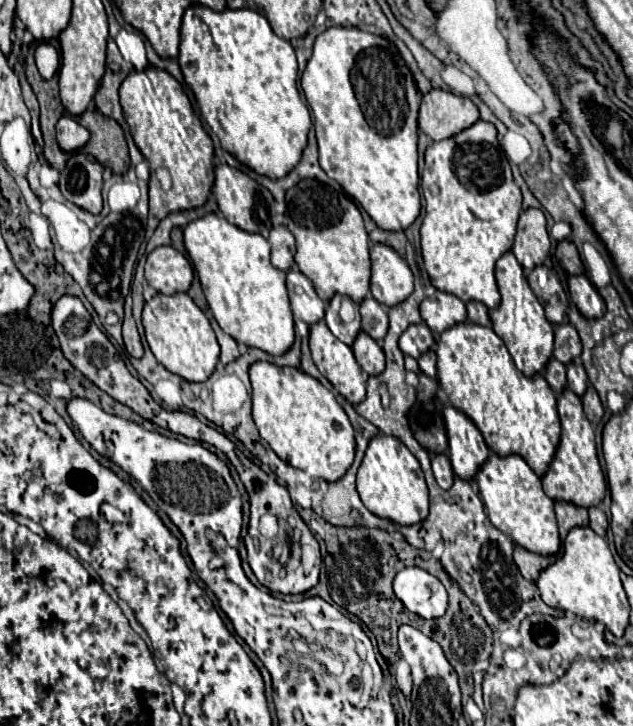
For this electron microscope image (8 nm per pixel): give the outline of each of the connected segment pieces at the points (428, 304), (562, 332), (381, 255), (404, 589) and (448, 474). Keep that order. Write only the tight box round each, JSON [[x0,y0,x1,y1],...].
[[421,290,467,334],[553,324,581,364],[371,244,413,306],[393,566,447,618],[431,454,453,490]]

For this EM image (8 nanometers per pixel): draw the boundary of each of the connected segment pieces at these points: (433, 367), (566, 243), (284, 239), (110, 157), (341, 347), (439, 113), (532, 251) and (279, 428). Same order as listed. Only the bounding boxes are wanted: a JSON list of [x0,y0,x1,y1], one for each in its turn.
[[419,350,437,378],[555,240,585,274],[269,226,295,270],[87,110,129,174],[309,320,368,406],[419,90,479,140],[513,208,551,274],[249,362,355,482]]

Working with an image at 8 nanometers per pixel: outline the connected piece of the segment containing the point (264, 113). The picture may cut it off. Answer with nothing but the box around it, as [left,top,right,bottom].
[177,4,311,178]

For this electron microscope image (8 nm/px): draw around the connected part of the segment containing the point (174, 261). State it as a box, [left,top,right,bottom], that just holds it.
[145,246,193,292]

